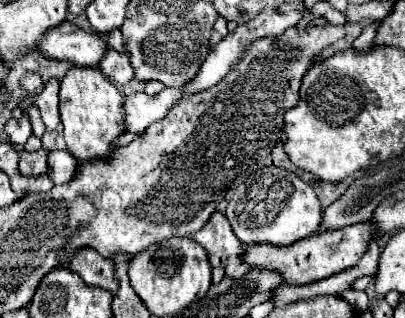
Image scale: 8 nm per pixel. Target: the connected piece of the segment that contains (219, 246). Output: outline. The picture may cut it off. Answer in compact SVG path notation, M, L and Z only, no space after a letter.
M216 211L212 215L212 221L208 221L204 229L190 233L190 239L206 249L212 267L222 267L226 275L232 277L234 281L242 279L250 271L250 267L240 261L240 253L244 251L244 247L234 235L222 211Z

